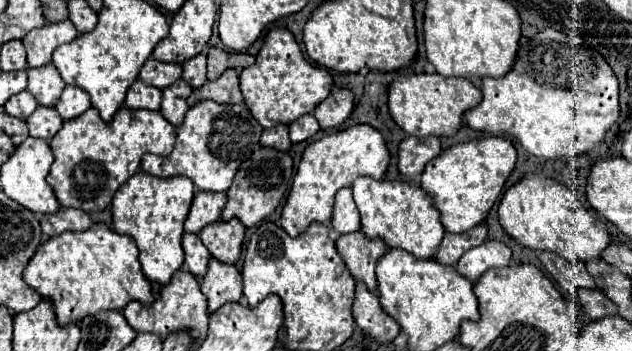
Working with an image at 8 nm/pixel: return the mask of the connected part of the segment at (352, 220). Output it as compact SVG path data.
M342 188L336 194L336 204L334 204L334 216L332 216L332 226L340 234L350 234L360 230L360 216L356 210L356 204L352 200L352 190Z

